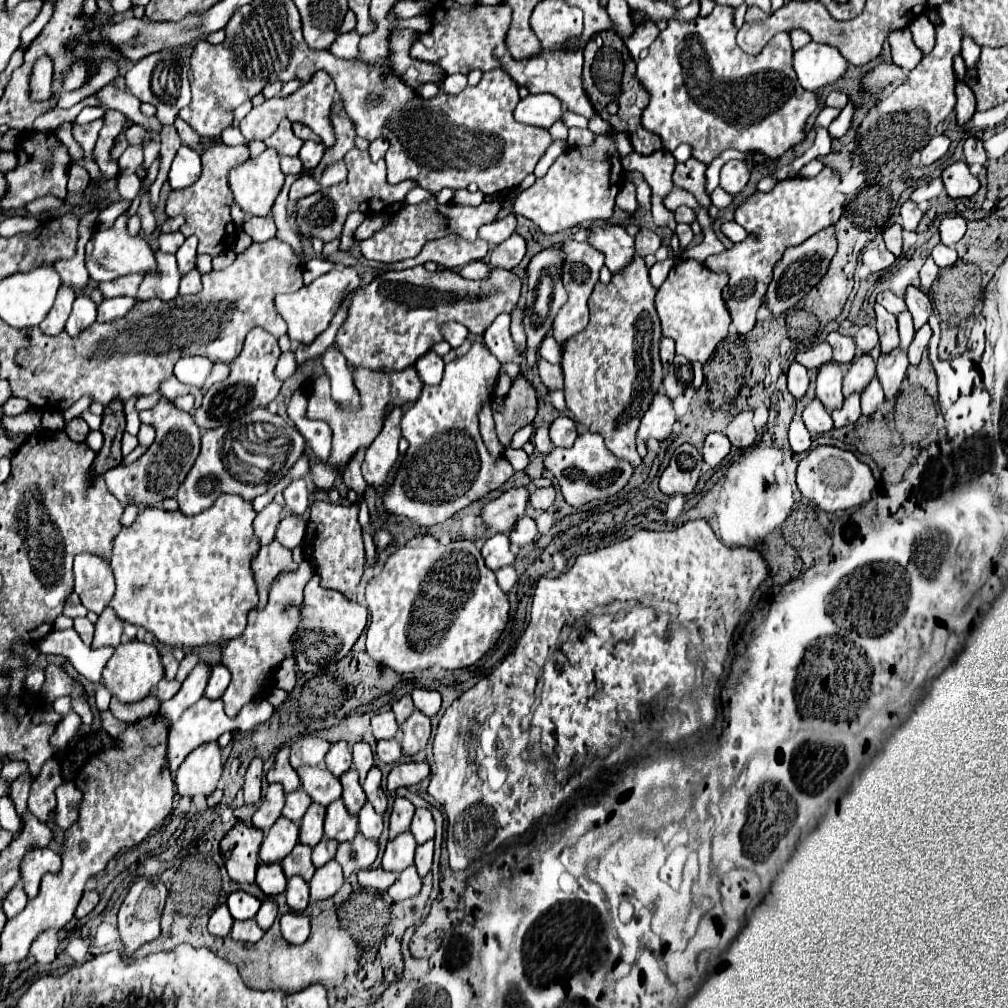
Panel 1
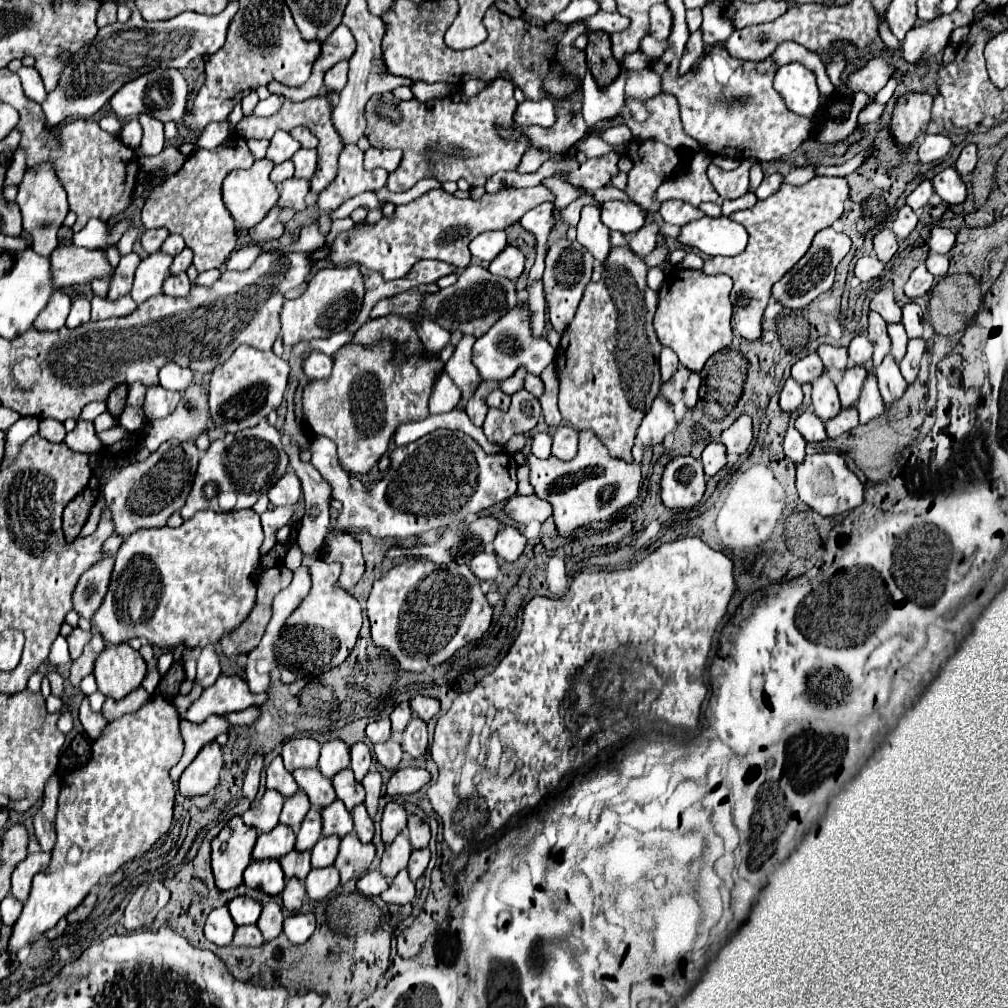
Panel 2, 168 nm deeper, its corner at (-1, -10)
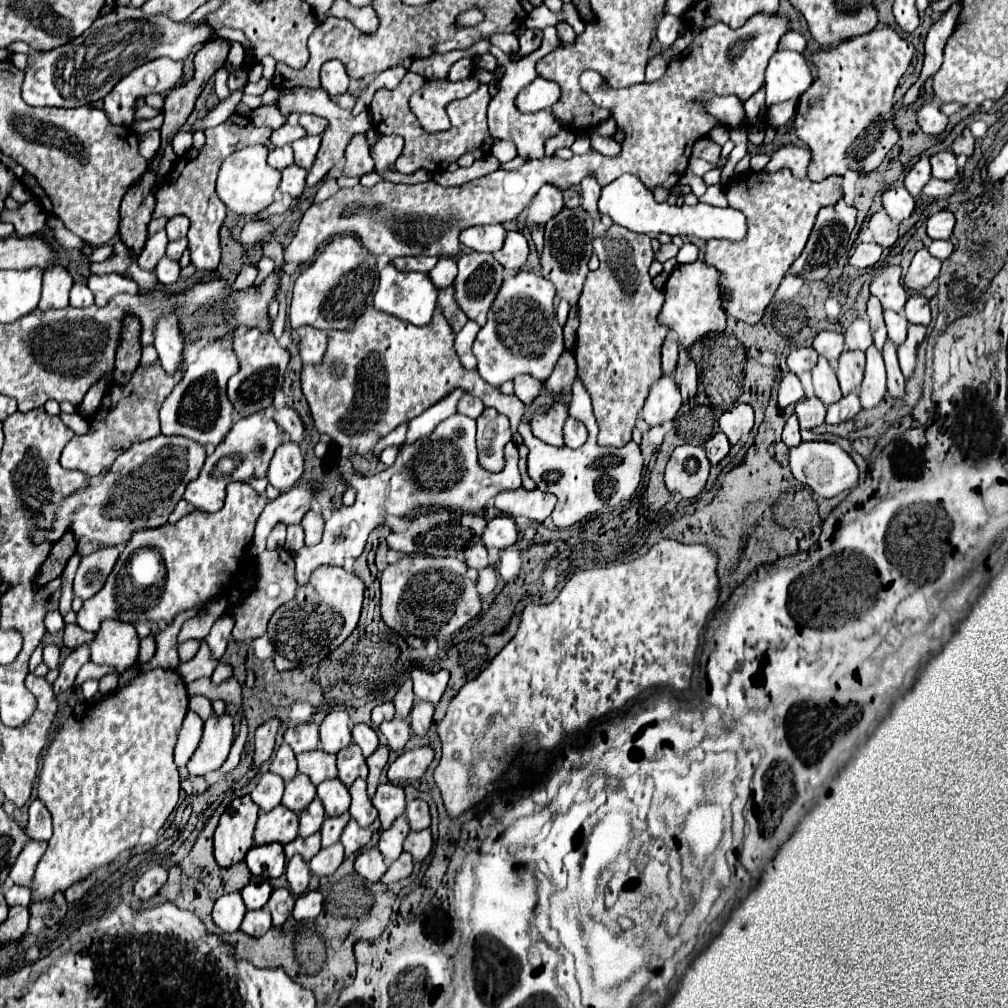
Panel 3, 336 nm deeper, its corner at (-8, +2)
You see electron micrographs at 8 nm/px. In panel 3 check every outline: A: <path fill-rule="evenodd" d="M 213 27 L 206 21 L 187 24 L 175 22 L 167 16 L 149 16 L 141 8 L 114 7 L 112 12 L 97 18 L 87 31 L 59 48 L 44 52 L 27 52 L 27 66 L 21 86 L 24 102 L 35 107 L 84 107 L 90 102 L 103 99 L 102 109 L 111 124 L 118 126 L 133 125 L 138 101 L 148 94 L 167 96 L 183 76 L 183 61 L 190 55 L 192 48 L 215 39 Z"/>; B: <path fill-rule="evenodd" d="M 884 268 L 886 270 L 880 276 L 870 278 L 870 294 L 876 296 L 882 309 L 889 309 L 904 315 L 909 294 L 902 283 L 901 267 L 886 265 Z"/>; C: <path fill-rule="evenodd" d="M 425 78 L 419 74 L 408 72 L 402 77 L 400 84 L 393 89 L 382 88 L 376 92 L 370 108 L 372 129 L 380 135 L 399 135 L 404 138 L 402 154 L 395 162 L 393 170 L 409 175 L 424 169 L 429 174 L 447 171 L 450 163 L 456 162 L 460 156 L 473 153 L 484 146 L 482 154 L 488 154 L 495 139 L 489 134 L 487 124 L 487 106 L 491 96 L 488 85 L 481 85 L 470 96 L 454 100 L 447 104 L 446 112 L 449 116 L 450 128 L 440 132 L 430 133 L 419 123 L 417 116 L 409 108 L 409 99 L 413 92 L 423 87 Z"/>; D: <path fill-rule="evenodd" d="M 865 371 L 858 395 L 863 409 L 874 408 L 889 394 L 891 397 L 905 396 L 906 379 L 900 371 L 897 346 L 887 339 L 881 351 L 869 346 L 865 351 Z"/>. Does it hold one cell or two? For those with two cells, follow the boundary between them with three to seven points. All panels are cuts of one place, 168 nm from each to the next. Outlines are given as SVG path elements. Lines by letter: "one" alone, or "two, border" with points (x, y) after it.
A: two, border (182, 61), (164, 56), (147, 61), (128, 72), (103, 99)
B: one
C: one
D: two, border (881, 351), (886, 373), (885, 385), (887, 393)

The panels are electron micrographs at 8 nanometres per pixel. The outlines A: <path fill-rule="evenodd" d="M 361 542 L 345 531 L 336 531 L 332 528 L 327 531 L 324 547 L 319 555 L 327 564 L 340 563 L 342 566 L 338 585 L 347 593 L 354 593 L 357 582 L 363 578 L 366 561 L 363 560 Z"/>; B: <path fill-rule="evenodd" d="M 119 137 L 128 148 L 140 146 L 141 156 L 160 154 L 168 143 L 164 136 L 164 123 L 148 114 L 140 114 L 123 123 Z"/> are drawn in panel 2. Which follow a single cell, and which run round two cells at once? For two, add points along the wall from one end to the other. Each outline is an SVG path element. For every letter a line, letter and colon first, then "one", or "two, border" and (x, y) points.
A: one
B: two, border (137, 118), (142, 129), (140, 145)

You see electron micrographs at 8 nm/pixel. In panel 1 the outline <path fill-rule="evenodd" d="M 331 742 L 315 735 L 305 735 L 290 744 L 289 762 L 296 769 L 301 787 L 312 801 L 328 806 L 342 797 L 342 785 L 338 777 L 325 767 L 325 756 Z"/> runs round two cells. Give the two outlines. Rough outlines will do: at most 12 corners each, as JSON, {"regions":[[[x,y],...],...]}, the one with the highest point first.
{"regions":[[[305,735],[290,744],[290,766],[321,766],[331,742]],[[325,767],[296,768],[312,801],[328,806],[342,797],[338,777]]]}

